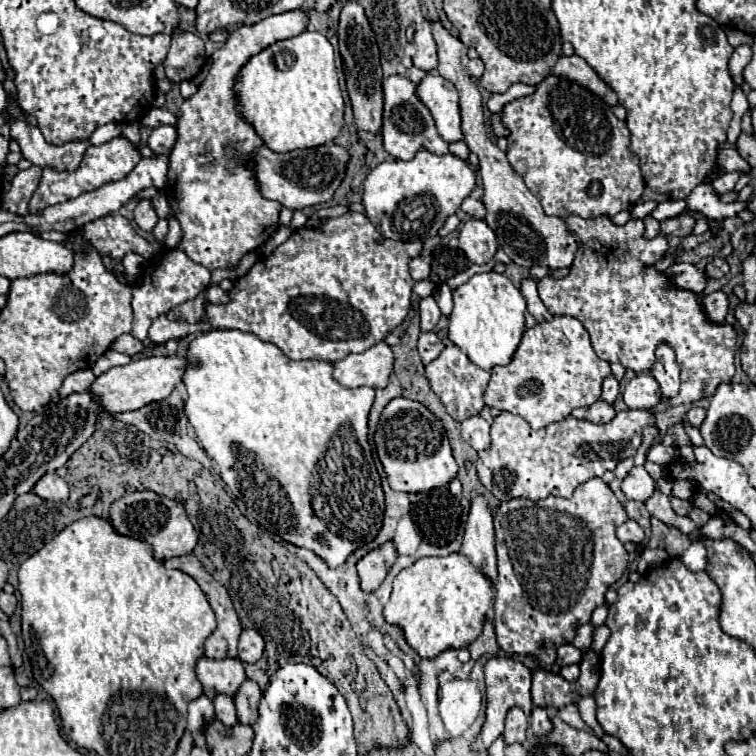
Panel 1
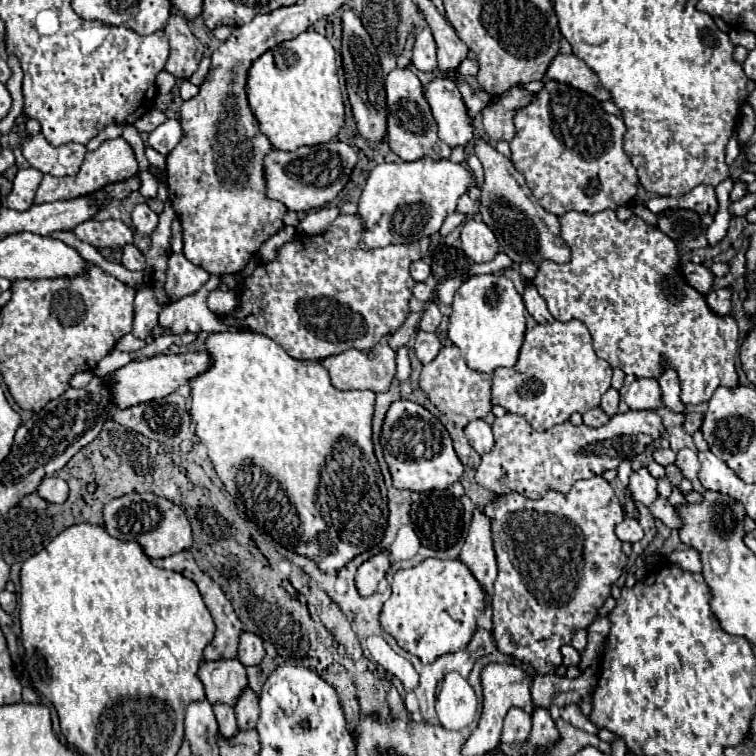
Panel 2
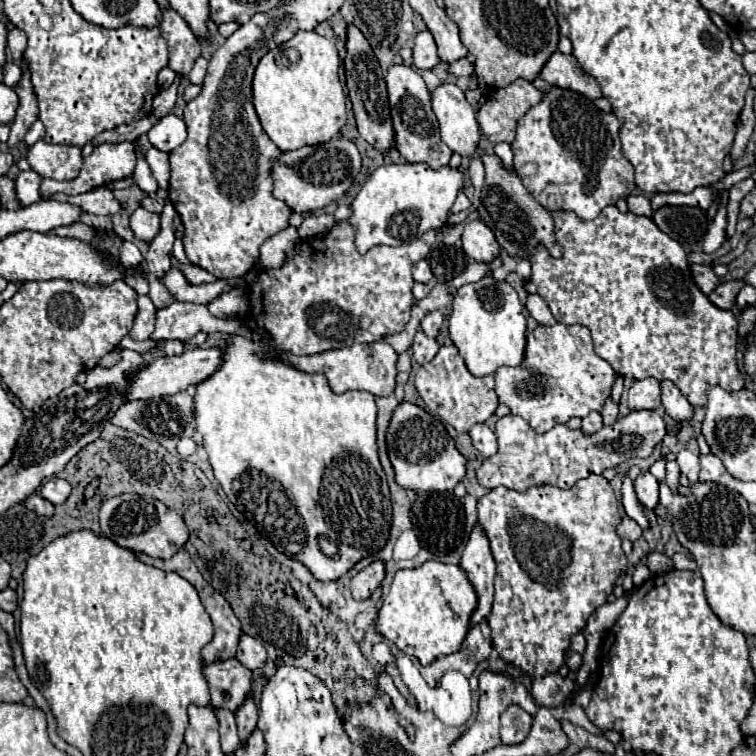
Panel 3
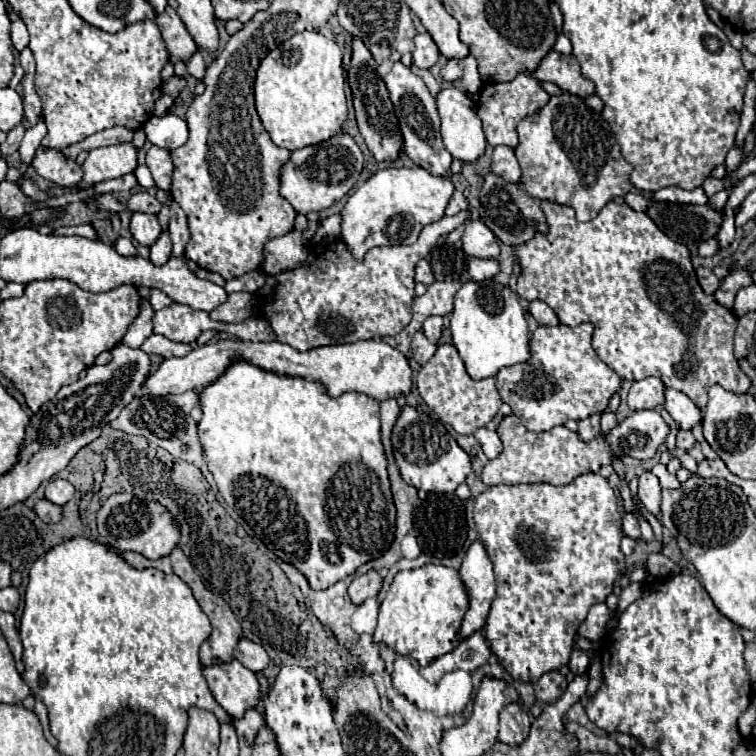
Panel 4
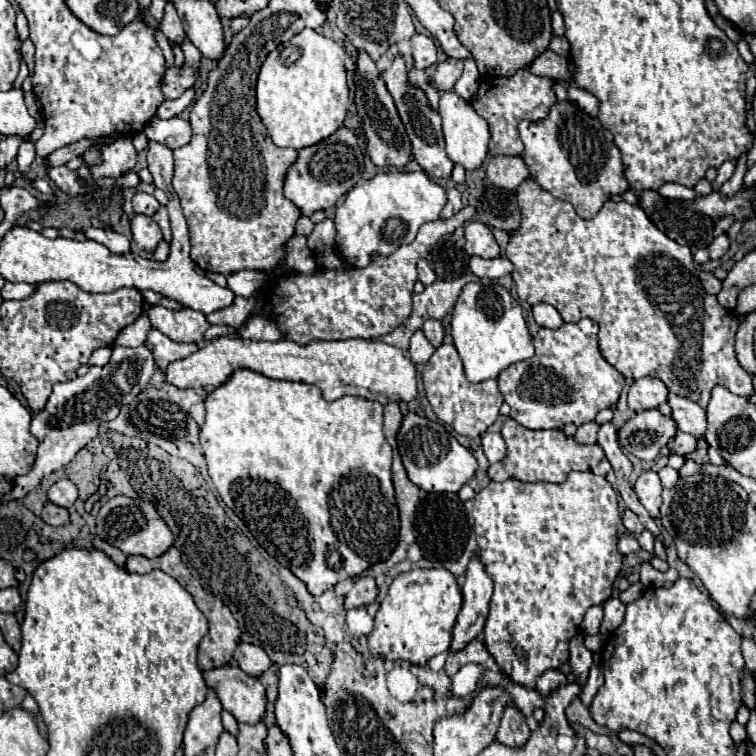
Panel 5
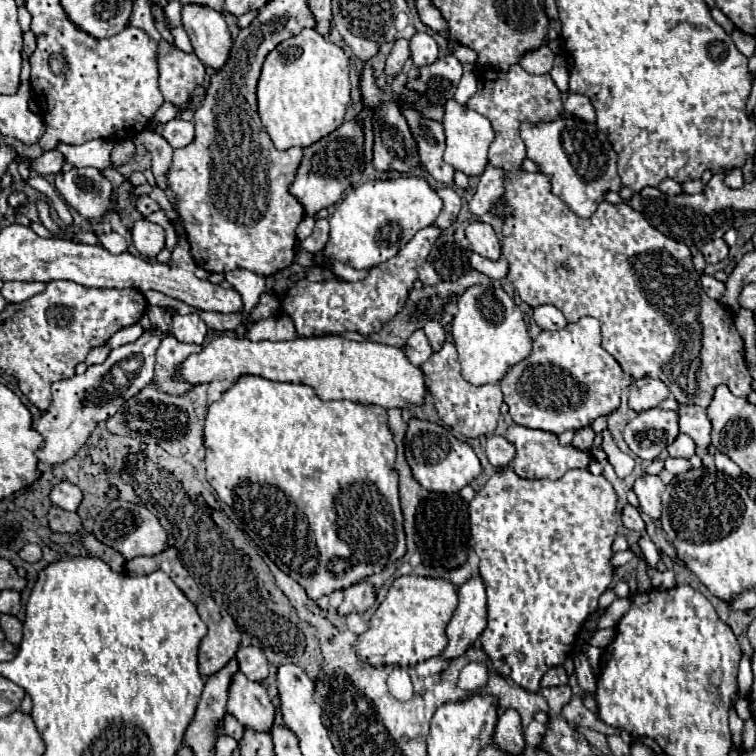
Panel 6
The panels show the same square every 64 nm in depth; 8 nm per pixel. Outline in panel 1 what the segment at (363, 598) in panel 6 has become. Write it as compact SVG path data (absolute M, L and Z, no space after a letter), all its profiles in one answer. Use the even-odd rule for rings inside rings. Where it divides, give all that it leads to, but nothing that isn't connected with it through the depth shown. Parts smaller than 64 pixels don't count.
M392 542L382 544L378 550L372 550L358 562L358 578L360 578L360 588L364 592L374 592L382 580L386 578L388 570L396 562L398 552Z

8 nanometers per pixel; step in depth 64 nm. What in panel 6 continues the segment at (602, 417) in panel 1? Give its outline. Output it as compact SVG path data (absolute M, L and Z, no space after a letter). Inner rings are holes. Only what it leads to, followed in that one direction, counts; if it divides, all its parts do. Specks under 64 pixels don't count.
M582 428L582 430L578 430L578 432L574 434L572 446L578 448L578 450L590 450L592 440L594 440L594 432L592 432L592 428Z

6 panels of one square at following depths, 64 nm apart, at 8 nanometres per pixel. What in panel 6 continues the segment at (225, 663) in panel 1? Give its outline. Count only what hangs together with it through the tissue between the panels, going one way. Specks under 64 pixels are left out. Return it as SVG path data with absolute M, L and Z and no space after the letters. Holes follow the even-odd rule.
M242 672L234 674L234 680L228 690L228 712L250 730L266 730L270 734L270 726L274 726L274 704L266 692L266 688L260 682L248 680Z

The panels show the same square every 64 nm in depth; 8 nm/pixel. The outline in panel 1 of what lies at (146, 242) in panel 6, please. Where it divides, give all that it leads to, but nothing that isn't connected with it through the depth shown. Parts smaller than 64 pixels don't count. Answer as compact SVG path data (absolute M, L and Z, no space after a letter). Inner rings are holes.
M140 200L140 202L138 202L138 206L136 206L136 210L134 210L134 222L136 222L138 228L144 230L144 232L150 232L150 230L156 226L158 216L156 216L150 200Z

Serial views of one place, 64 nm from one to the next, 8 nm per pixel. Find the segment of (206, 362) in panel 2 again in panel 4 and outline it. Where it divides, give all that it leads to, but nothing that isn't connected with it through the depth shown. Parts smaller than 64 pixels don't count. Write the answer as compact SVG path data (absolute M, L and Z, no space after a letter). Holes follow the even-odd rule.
M216 340L194 348L184 358L170 358L160 364L146 380L146 388L152 396L182 394L186 390L204 390L210 382L218 380L230 364L236 360L246 360L266 372L280 376L298 376L310 382L320 382L326 386L330 398L338 398L346 392L362 392L378 402L398 396L408 396L412 390L412 368L408 358L382 340L358 340L352 344L318 346L314 350L298 352L284 342L244 342L244 340Z

